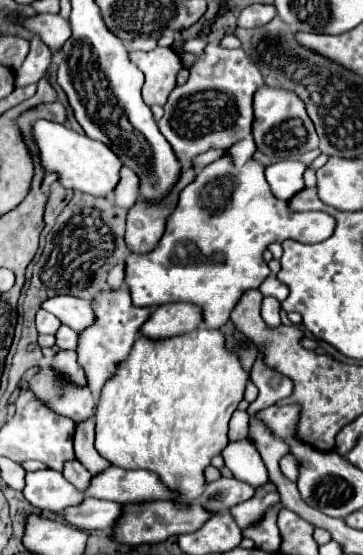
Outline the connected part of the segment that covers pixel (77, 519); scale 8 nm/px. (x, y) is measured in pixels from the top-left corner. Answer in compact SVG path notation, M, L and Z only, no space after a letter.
M83 499L79 505L71 505L57 513L65 523L93 531L93 529L111 529L113 523L121 515L121 505L113 501L101 501L101 499Z

